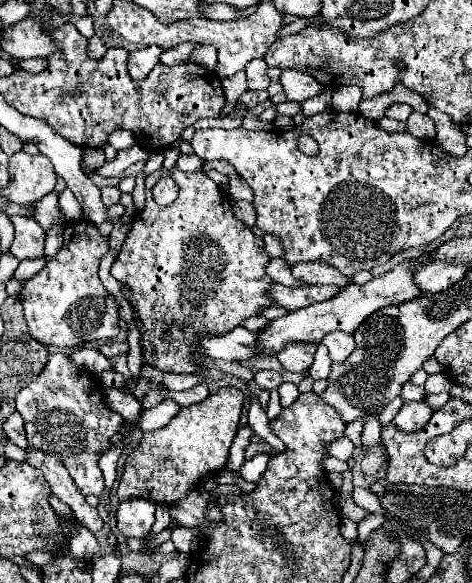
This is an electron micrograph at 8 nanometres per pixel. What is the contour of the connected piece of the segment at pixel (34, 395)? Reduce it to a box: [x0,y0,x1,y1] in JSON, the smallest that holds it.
[16,354,124,496]

